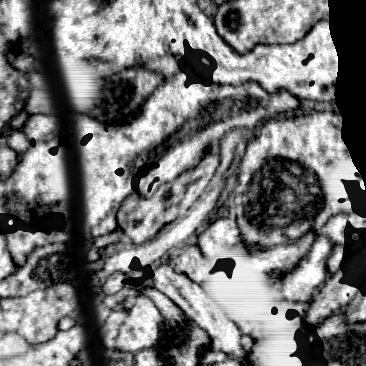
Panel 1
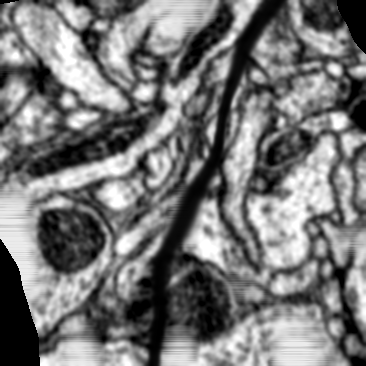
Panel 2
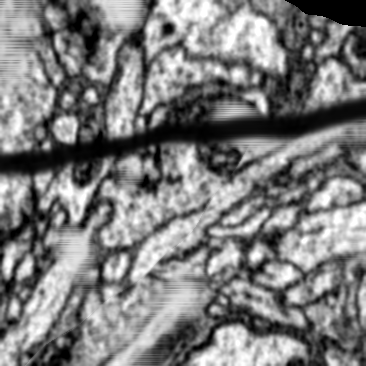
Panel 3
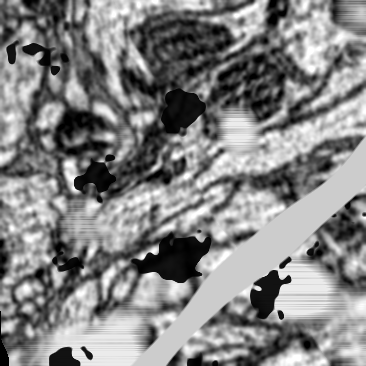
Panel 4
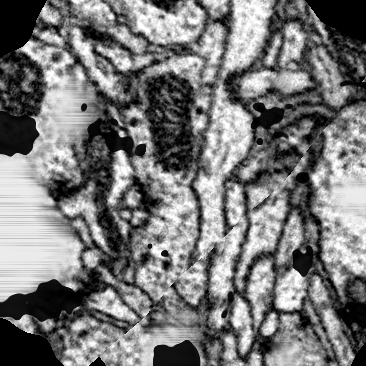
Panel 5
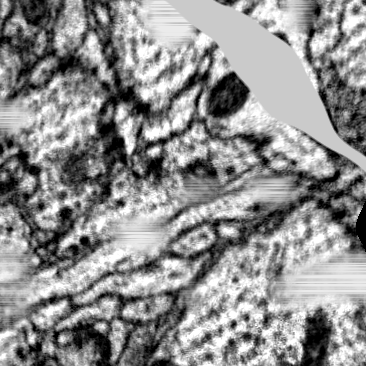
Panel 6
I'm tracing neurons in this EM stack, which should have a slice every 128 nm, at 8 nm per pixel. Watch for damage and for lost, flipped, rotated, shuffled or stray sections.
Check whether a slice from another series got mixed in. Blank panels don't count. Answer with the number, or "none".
none

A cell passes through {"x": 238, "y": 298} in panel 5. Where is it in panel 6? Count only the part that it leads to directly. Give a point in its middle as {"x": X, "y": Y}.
{"x": 49, "y": 314}

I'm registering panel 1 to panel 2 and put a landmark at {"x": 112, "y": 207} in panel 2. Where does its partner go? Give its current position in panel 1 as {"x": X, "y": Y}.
{"x": 236, "y": 227}

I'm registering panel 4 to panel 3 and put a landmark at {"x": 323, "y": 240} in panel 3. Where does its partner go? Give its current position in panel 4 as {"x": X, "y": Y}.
{"x": 333, "y": 232}

